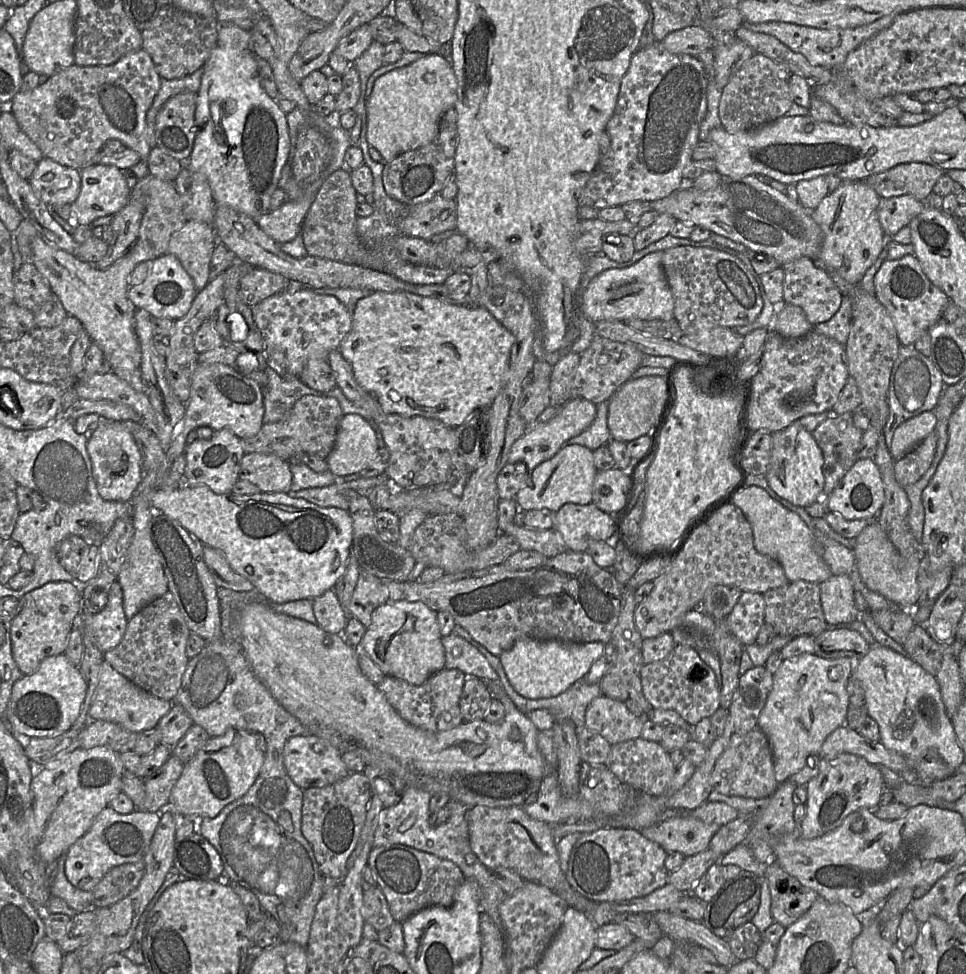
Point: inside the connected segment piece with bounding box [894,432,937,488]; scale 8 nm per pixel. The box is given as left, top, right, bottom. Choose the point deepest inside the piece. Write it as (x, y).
(909, 469)

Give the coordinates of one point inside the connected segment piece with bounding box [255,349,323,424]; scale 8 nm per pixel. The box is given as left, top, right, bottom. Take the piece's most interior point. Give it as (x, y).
(280, 393)

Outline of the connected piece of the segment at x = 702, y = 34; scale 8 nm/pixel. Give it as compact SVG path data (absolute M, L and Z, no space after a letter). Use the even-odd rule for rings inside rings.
M691 25L671 32L660 45L672 54L697 57L703 51L713 49L714 41L710 32L702 25Z

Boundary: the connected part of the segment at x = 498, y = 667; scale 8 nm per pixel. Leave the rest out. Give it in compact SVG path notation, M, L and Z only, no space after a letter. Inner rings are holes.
M456 624L454 625L453 632L457 634L458 636L465 639L467 642L469 642L471 645L473 645L477 650L489 661L492 668L496 671L499 677L499 682L501 683L505 693L509 696L509 698L512 700L512 702L515 704L517 709L524 713L528 714L531 711L538 710L538 709L545 709L548 712L550 712L556 722L557 721L564 721L564 720L570 720L574 723L576 729L580 729L585 725L586 723L586 711L591 703L591 701L598 697L603 695L600 687L600 683L596 684L589 684L585 681L584 678L576 681L569 689L564 691L563 693L559 694L558 696L551 697L551 698L543 698L543 699L528 699L524 698L523 696L519 695L511 686L510 682L507 679L507 674L503 668L503 665L499 659L499 657L493 655L490 653L486 648L484 648L480 643L475 641L471 635L460 625Z

